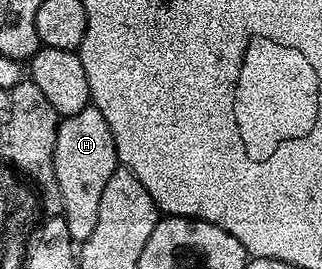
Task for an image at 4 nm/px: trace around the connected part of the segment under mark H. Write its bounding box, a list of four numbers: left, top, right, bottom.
[53,104,119,244]

